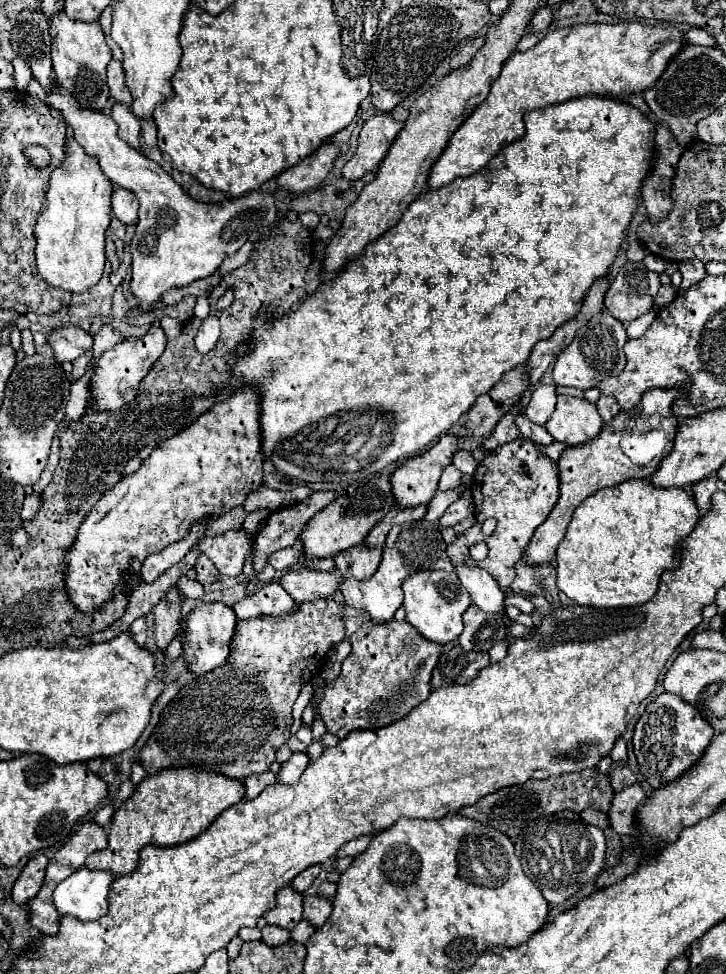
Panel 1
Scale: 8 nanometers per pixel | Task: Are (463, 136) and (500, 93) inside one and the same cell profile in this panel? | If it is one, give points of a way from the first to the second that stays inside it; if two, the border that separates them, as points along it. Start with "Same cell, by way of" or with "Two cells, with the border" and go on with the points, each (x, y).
Same cell, by way of (482, 113)

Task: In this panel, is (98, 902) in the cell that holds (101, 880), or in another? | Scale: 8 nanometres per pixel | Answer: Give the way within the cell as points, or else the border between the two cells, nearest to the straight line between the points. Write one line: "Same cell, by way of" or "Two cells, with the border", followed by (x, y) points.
Same cell, by way of (98, 891)

